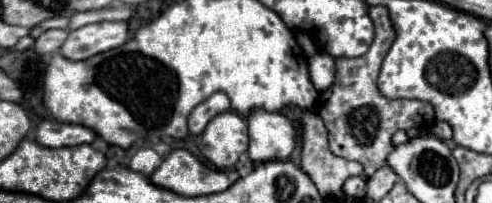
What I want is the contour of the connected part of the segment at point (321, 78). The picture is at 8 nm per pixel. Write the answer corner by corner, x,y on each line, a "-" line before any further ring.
318,52
318,54
310,56
308,58
308,70
310,70
310,80
318,92
332,86
336,66
334,66
334,58
330,54

